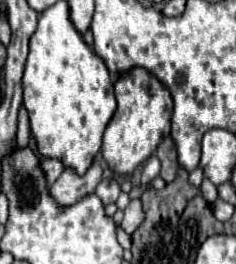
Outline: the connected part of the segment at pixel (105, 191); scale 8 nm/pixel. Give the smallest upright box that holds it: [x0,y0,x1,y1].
[96,179,120,205]

